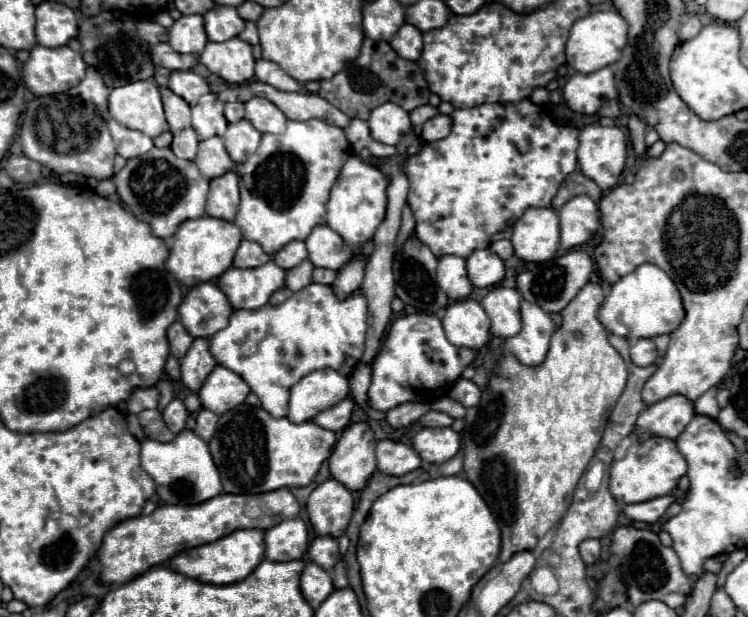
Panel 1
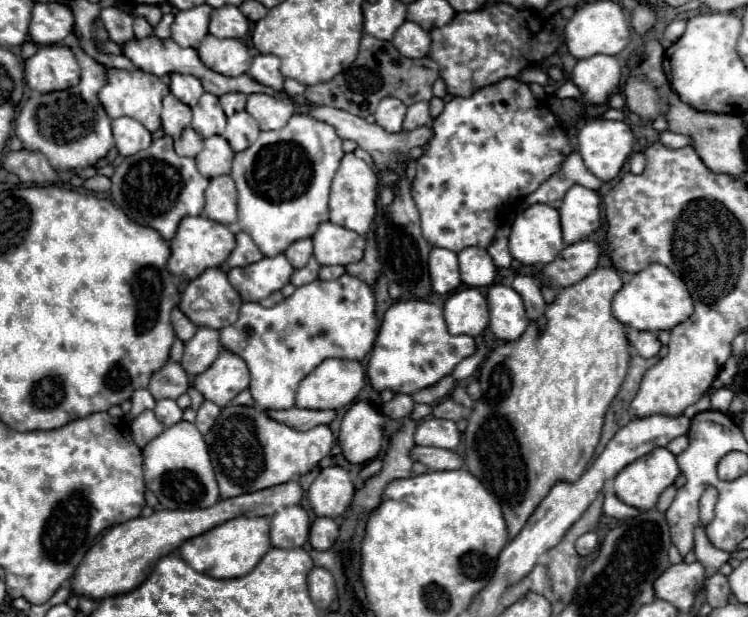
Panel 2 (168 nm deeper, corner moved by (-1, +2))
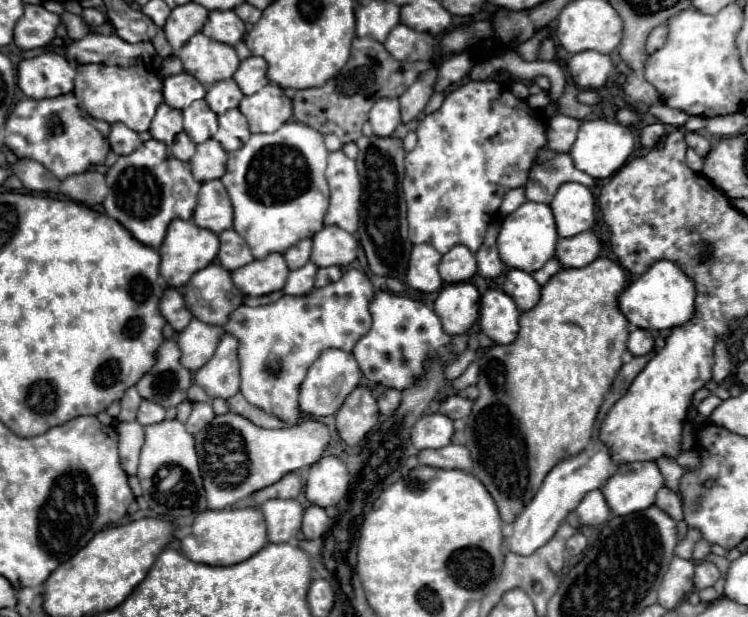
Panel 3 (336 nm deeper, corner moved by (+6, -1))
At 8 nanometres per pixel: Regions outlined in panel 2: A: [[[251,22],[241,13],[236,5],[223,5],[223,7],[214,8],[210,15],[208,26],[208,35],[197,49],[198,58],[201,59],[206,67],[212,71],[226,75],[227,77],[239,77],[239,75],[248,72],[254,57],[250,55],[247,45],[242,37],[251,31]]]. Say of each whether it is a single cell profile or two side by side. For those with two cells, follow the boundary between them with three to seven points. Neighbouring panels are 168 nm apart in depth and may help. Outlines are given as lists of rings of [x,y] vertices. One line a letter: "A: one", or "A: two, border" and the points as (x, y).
A: two, border (208, 34), (210, 33), (217, 37), (233, 37), (241, 40)

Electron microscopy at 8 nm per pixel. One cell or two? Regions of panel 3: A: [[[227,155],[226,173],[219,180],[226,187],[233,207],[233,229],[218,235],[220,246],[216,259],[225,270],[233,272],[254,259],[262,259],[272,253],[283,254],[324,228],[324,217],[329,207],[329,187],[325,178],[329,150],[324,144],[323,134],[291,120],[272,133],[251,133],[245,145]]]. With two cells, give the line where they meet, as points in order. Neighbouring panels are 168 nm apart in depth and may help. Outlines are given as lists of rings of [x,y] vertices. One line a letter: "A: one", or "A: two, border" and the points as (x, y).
A: two, border (232, 229), (245, 240), (245, 244), (254, 258)

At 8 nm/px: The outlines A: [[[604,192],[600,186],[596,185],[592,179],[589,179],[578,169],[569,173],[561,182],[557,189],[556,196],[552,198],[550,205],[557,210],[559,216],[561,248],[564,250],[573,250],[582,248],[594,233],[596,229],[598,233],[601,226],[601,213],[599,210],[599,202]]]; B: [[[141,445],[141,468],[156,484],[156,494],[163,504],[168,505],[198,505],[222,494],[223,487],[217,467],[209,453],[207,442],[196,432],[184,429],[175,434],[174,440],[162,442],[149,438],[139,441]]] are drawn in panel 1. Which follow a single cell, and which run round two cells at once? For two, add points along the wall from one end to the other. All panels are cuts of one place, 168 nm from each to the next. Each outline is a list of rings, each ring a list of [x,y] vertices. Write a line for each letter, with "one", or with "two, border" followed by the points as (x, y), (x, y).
A: two, border (597, 203), (591, 197), (579, 194), (568, 200), (557, 210)
B: one

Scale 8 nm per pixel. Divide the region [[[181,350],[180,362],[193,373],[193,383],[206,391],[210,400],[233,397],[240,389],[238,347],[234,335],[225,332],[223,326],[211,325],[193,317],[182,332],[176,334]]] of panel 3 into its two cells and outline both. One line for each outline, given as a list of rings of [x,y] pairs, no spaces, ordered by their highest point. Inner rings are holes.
[[[193,317],[188,326],[176,334],[181,350],[181,364],[191,373],[205,366],[212,358],[224,333],[223,326],[211,325]]]
[[[225,332],[210,361],[193,373],[193,383],[199,384],[210,400],[226,400],[239,391],[241,378],[238,347],[236,337]]]

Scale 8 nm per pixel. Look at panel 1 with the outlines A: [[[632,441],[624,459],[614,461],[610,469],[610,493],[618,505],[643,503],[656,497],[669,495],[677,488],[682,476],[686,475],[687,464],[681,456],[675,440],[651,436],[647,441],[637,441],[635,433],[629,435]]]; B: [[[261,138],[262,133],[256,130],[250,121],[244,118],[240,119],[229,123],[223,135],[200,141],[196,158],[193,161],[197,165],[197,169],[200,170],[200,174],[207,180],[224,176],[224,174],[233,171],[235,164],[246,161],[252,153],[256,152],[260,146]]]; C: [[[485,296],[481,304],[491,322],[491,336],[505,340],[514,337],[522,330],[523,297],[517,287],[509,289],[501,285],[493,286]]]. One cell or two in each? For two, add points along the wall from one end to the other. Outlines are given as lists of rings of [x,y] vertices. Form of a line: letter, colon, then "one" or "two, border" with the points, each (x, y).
A: one
B: two, border (221, 135), (224, 148), (234, 164)
C: one

